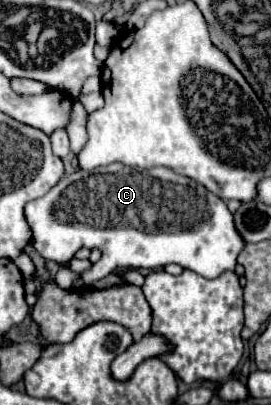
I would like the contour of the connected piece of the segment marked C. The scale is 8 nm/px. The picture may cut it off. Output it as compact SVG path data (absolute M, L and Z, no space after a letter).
M107 165L93 171L77 169L71 175L65 175L49 193L27 203L25 217L33 231L33 247L45 257L59 265L67 265L73 255L81 249L101 249L101 259L97 269L93 267L85 281L87 285L111 275L115 269L161 269L167 263L177 263L185 269L191 269L207 279L215 279L227 269L235 269L237 255L245 247L245 241L239 237L233 225L233 215L229 213L223 199L207 191L197 181L177 175L167 167L137 169L127 165Z

